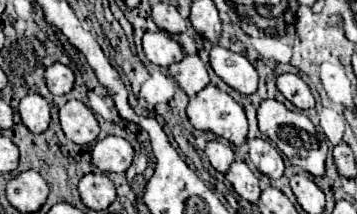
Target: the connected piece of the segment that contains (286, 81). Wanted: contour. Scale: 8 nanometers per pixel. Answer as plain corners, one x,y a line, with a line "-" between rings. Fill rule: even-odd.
280,74
276,80
276,86
284,94
284,98
290,100
296,108
300,110
314,108
314,96
308,84
298,74

